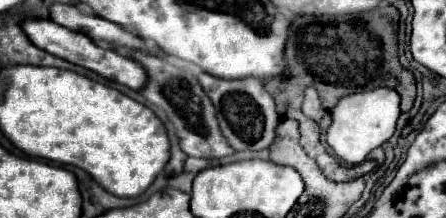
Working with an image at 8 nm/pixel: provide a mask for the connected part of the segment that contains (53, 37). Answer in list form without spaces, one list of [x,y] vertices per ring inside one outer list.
[[[29,19],[29,23],[25,23],[25,27],[21,27],[25,31],[25,35],[29,35],[29,39],[45,49],[47,53],[55,55],[55,57],[61,57],[69,63],[75,63],[75,65],[81,65],[81,67],[87,67],[89,71],[95,71],[111,81],[117,81],[117,83],[123,83],[131,89],[139,89],[143,83],[147,83],[147,73],[145,69],[139,65],[139,63],[133,63],[133,59],[127,59],[125,55],[119,55],[117,51],[113,49],[103,49],[99,45],[95,45],[87,35],[83,33],[77,33],[77,31],[71,31],[71,29],[65,29],[49,19]]]

